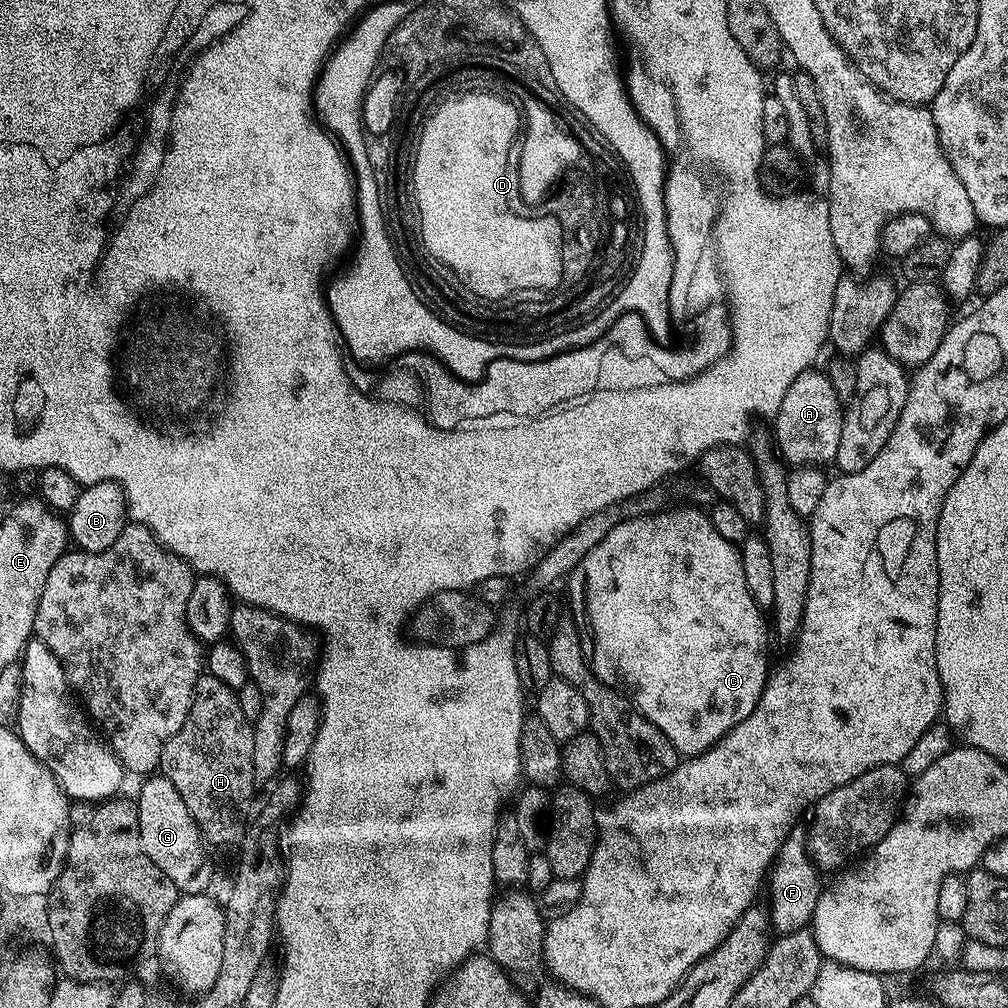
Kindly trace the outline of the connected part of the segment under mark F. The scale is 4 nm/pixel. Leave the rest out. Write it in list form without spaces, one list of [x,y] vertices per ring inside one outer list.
[[[797,826],[788,835],[786,842],[782,842],[766,880],[766,892],[768,888],[766,908],[770,913],[771,927],[777,933],[797,932],[811,925],[814,906],[818,906],[818,898],[822,891],[819,875],[821,876],[821,873],[808,855],[805,829]]]

